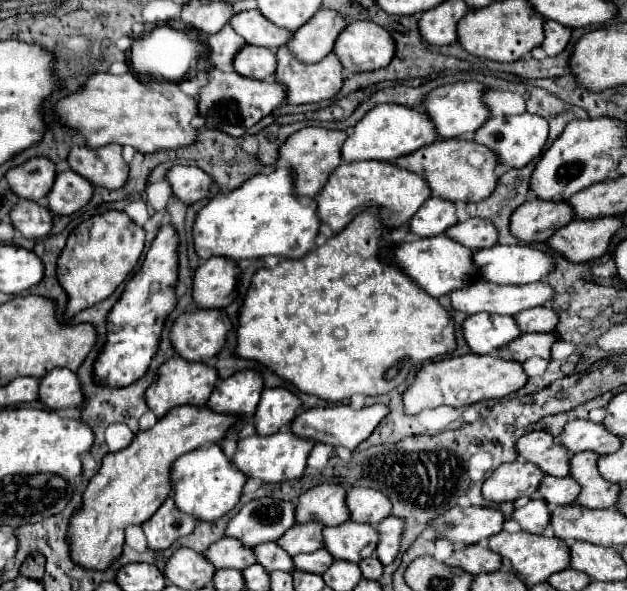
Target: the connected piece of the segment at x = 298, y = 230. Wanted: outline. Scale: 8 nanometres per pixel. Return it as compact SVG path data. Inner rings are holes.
M279 166L271 174L251 176L229 194L215 194L209 204L197 212L193 224L193 246L201 260L225 256L241 264L243 260L263 256L301 258L313 248L319 226L321 222L315 212L315 202L301 206L293 194L291 170Z

